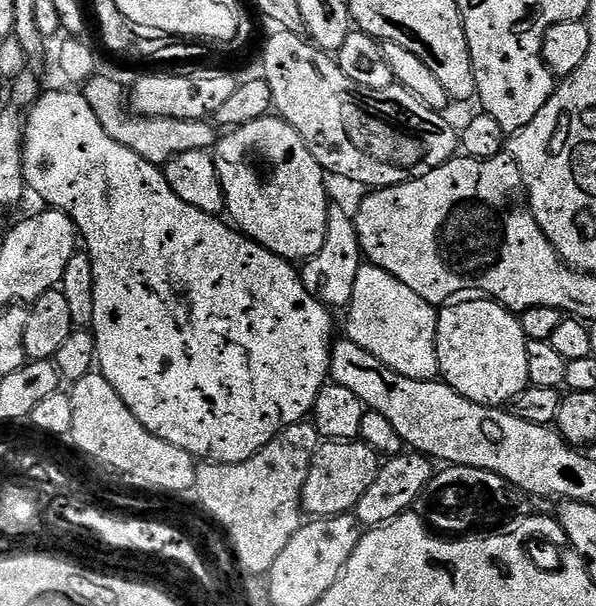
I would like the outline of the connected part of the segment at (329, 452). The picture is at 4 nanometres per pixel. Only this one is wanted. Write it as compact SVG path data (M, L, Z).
M359 439L324 441L310 461L310 473L306 473L306 485L302 485L303 514L318 519L329 519L335 515L347 515L355 512L362 493L374 485L382 466L382 457L370 445Z

